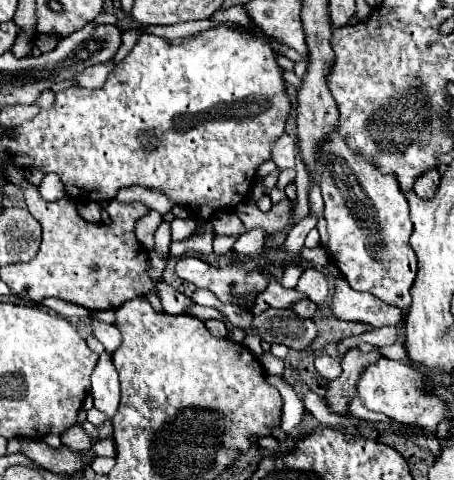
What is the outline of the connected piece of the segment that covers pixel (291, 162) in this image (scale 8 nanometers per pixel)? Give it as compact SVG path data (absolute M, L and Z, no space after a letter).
M284 134L272 150L272 160L278 168L294 168L296 166L296 142L292 136Z

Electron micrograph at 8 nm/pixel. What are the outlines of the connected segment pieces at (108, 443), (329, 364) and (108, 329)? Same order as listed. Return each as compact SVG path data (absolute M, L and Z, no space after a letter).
M106 438L106 440L98 440L98 444L94 444L92 452L94 452L94 456L116 456L116 446L110 438Z
M320 354L316 358L316 370L320 376L324 376L326 380L334 380L342 374L342 368L340 368L340 362L336 358L330 358L326 354Z
M90 316L90 324L92 324L92 332L94 332L94 336L104 344L104 348L106 348L106 352L108 354L112 354L118 346L120 346L120 334L118 334L118 330L112 326L112 324L106 324L106 322L102 322L102 320L98 320L96 316Z

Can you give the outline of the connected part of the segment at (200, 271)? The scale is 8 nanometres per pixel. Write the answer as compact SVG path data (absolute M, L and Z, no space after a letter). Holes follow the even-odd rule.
M180 258L176 264L176 274L180 278L196 284L198 288L210 290L222 304L238 304L238 306L246 306L246 308L254 308L256 296L260 292L264 292L268 286L268 278L260 270L244 270L240 266L214 268L200 258ZM242 298L244 298L244 302L242 302Z

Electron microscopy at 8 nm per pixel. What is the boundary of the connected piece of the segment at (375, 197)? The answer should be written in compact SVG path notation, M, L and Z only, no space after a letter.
M338 132L322 144L318 172L334 264L354 290L370 292L386 304L408 310L412 302L410 288L416 278L416 254L408 244L412 222L408 200L398 190L398 182L390 174L378 174L360 154L350 154Z

